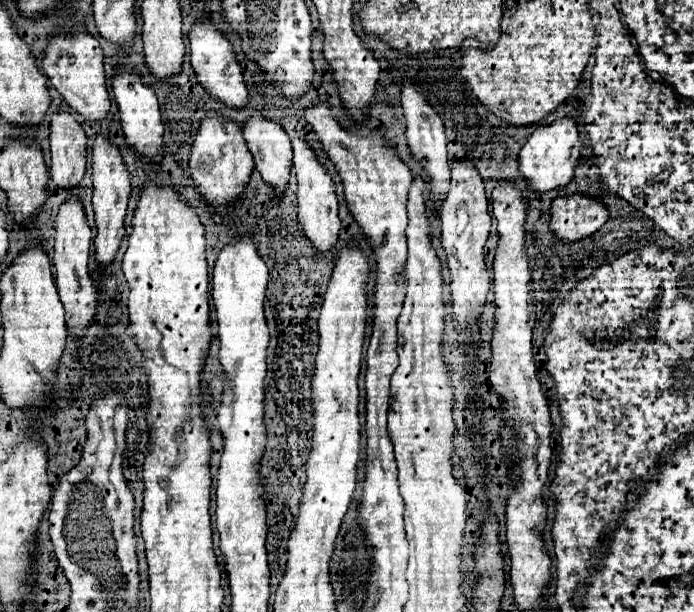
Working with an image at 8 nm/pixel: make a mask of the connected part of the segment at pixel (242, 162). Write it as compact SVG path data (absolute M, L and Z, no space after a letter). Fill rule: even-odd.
M214 110L206 112L200 120L200 128L190 152L190 172L198 192L216 208L224 208L236 200L250 180L254 168L254 156L242 136L242 126L234 120L222 120Z

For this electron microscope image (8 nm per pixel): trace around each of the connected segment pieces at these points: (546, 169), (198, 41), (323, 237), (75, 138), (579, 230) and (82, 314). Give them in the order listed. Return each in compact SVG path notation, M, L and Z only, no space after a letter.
M570 116L558 118L548 126L538 126L538 130L534 130L532 136L526 140L518 156L520 172L524 178L530 180L530 186L534 190L546 192L552 188L564 188L574 176L576 164L582 158L582 150L584 150L584 144L582 144L576 120Z
M202 16L196 20L196 24L192 26L190 34L190 54L192 54L192 68L198 74L198 82L210 90L218 100L226 102L232 108L242 108L248 100L248 90L246 84L242 80L242 66L236 60L236 52L232 42L228 40L228 36L224 32L220 32L214 24L210 16Z
M304 138L292 140L294 148L294 172L298 178L298 220L304 228L304 234L312 240L312 244L320 250L328 250L336 244L340 232L340 218L338 218L338 200L336 200L336 186L328 170L318 160L316 152Z
M56 112L50 120L50 178L60 188L74 188L86 172L88 138L82 124L68 112Z
M560 194L554 198L550 228L562 242L574 242L600 230L608 220L608 208L602 200L588 194Z
M70 196L66 198L56 216L56 242L54 242L54 258L52 264L56 268L56 286L60 300L66 308L66 326L80 336L88 322L92 322L94 308L96 308L96 290L92 286L90 274L88 274L88 252L90 252L90 242L92 242L92 230L86 220L86 212L82 206L80 196Z

